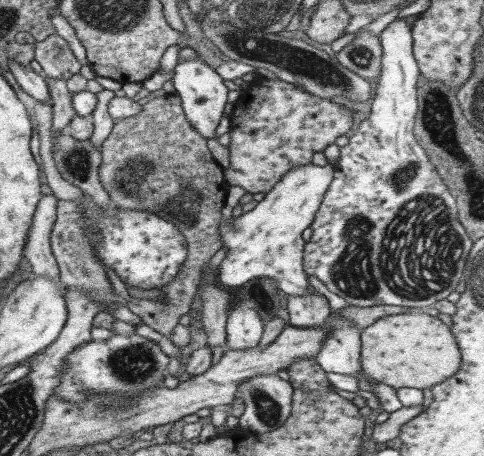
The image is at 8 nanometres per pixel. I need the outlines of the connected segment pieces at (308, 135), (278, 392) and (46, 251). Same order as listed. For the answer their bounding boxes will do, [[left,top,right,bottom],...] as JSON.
[[223,77,354,193],[238,373,292,434],[24,194,59,280]]

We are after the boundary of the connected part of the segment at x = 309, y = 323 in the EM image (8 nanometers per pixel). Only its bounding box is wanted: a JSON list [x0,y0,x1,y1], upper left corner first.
[287,290,332,328]

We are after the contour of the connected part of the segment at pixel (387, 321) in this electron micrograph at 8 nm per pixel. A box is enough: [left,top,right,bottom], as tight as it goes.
[360,310,462,388]

